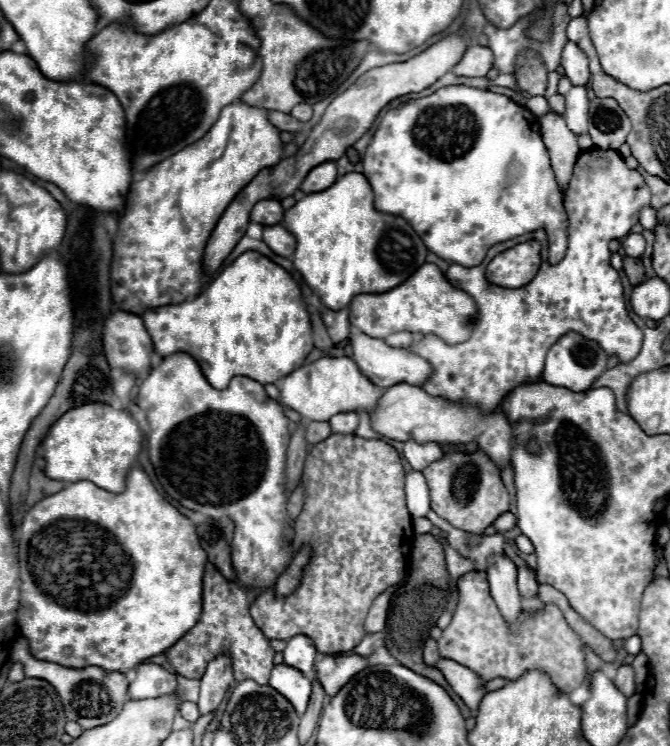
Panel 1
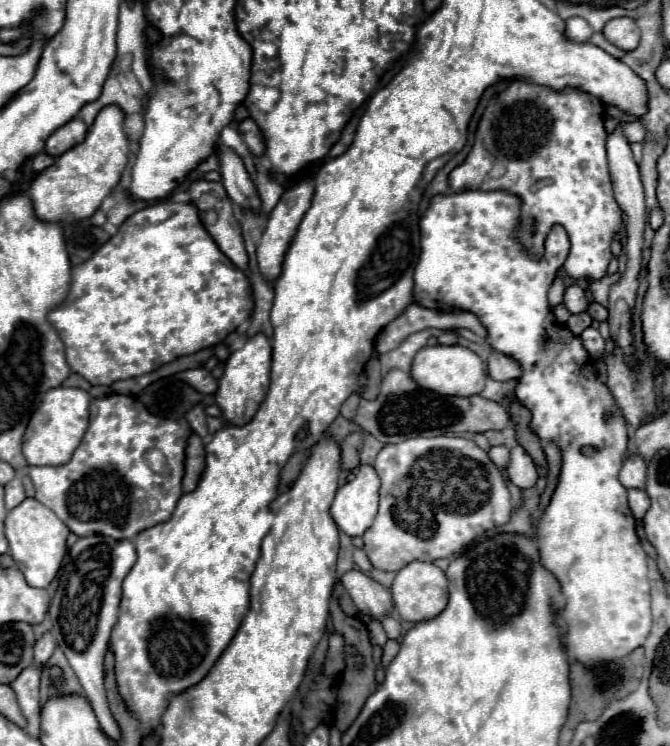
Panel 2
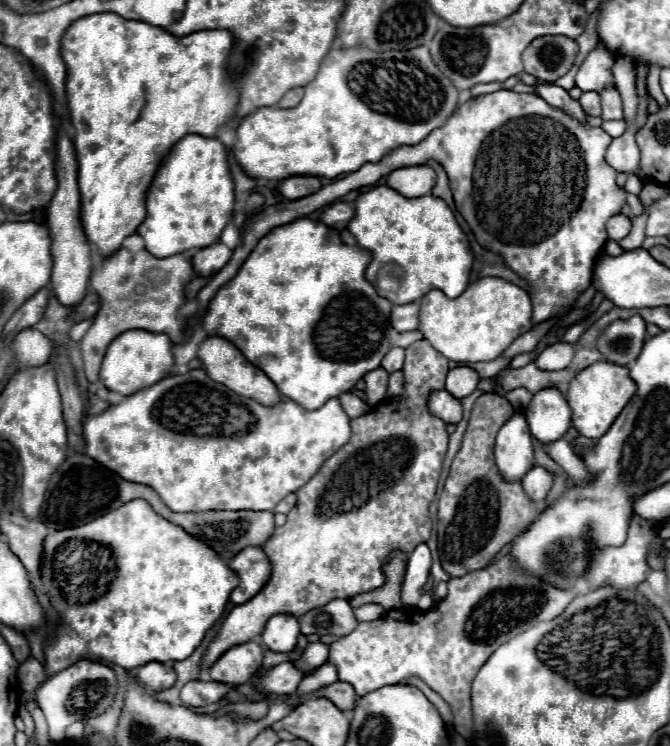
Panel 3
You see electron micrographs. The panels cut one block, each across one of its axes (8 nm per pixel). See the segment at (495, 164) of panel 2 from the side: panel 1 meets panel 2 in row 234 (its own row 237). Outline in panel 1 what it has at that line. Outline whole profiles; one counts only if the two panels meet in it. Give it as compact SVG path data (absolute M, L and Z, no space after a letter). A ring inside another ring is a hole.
M594 148L582 152L564 196L568 214L568 250L562 262L554 266L548 264L546 232L536 230L492 246L480 266L464 268L452 264L446 270L448 282L470 294L476 302L476 318L466 342L448 344L434 334L426 334L418 344L408 348L432 366L432 374L422 388L432 396L468 400L484 410L494 410L510 390L542 374L546 352L570 330L596 340L606 354L618 356L620 362L630 362L630 358L638 354L638 346L642 346L642 332L628 314L618 270L610 266L612 252L608 250L608 242L626 236L638 222L638 210L648 204L650 190L644 178L636 170L630 170L616 150ZM528 240L538 240L542 244L542 266L536 278L522 288L490 284L484 276L488 262L518 242Z

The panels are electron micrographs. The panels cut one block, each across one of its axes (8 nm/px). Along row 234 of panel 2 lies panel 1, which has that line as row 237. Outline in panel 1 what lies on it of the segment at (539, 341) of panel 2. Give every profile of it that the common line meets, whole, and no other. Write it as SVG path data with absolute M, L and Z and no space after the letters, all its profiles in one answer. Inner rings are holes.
M444 86L432 96L388 110L366 148L362 174L374 190L376 210L408 220L426 248L442 260L472 268L482 264L488 248L494 244L534 230L546 230L554 262L566 256L568 220L562 206L562 192L540 136L540 122L528 108L506 96L472 86ZM514 160L520 162L520 174L508 184L506 172Z

